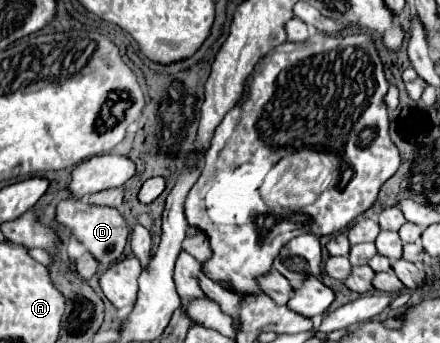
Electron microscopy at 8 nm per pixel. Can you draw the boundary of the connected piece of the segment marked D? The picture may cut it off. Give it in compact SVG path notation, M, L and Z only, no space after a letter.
M66 198L58 204L56 222L62 224L62 226L68 226L72 230L72 234L88 248L88 252L94 254L94 258L98 258L100 268L108 268L124 252L124 246L126 246L126 240L128 240L128 228L126 228L122 214L116 208L94 206L94 204L76 200L76 198Z

